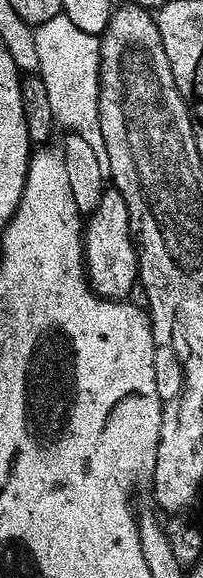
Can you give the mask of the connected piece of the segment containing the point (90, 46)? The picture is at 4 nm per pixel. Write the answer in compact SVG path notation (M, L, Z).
M67 16L53 18L53 22L45 22L35 28L37 38L37 56L39 58L38 75L43 77L45 90L49 90L49 103L53 106L53 114L60 125L67 130L94 129L99 114L99 75L101 74L101 40L93 34L85 34L85 30L73 26Z

